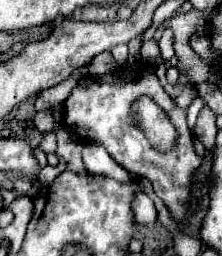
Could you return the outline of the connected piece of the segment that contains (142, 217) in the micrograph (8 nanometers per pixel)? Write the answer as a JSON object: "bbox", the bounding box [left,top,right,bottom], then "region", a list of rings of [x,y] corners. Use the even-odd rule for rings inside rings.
{"bbox":[134,194,158,226],"region":[[[138,194],[136,200],[134,200],[134,216],[140,224],[144,226],[154,226],[158,222],[156,218],[156,208],[154,208],[154,202],[146,196],[146,194]],[[148,202],[148,204],[146,204]]]}

